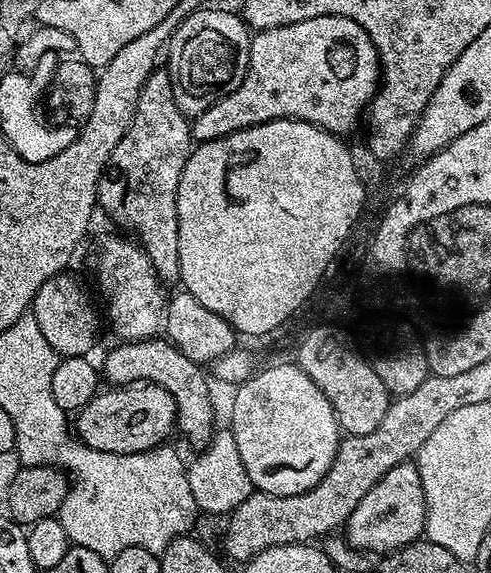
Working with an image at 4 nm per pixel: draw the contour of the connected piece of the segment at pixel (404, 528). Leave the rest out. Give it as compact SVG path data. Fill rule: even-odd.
M406 462L404 464L397 464L394 468L389 468L383 474L383 478L377 480L375 486L371 486L371 490L367 490L367 494L363 494L363 498L355 506L355 510L351 510L349 521L343 526L343 532L349 535L349 544L353 548L358 548L361 552L377 552L376 554L384 554L387 552L394 552L396 548L402 548L408 544L413 544L416 540L422 539L425 531L425 519L427 518L427 498L425 497L425 487L423 486L423 478L419 476L419 470L416 463Z

